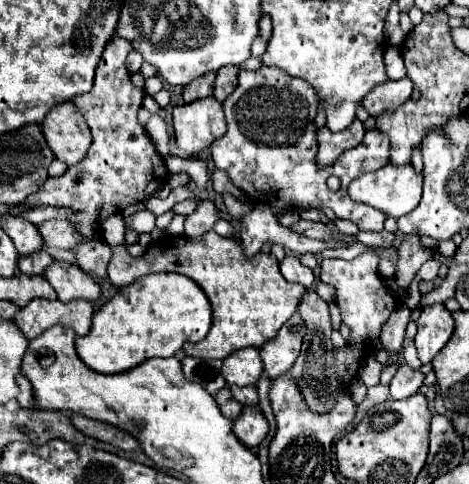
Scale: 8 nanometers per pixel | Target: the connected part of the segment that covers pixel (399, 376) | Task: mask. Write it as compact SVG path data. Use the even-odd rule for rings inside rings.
M404 363L404 365L400 365L400 369L396 371L396 375L390 381L390 395L392 395L392 399L406 399L406 397L418 393L422 383L424 383L422 371L412 369Z

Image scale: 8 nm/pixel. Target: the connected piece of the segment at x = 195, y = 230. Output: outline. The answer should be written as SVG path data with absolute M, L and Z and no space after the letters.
M200 201L194 213L186 217L186 235L200 237L206 231L210 231L218 219L220 219L218 207L212 201Z

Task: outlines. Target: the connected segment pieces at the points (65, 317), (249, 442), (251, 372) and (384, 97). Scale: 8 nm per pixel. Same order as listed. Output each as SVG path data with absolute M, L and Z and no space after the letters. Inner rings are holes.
M32 299L26 307L16 311L14 323L28 339L38 337L54 323L70 325L76 335L86 335L90 331L92 315L94 307L86 299L74 299L72 303L60 303L58 299Z
M244 405L238 419L234 419L234 435L250 449L256 449L268 435L268 421L258 407Z
M246 347L228 355L222 365L222 375L228 385L238 387L256 385L260 373L262 373L262 359L258 349L254 347Z
M408 77L398 79L398 81L388 81L380 83L380 87L374 87L364 99L364 107L370 115L378 117L384 111L392 111L398 105L402 105L412 93L412 81Z

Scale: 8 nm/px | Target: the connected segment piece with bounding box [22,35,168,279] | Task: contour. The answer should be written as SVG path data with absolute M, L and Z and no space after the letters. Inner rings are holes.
M112 37L108 47L104 47L104 55L96 67L94 87L88 95L76 95L74 105L86 117L92 131L92 145L88 155L76 165L68 167L68 171L60 177L48 177L36 195L24 199L22 207L64 207L74 215L68 217L72 227L84 237L82 243L74 249L76 263L92 273L94 279L106 279L106 267L112 257L112 249L104 243L100 225L108 215L122 213L128 205L140 203L158 191L168 181L168 169L164 159L156 153L150 137L138 125L136 113L144 101L144 91L136 89L130 81L130 73L126 69L126 55L132 51L132 45L122 37Z

